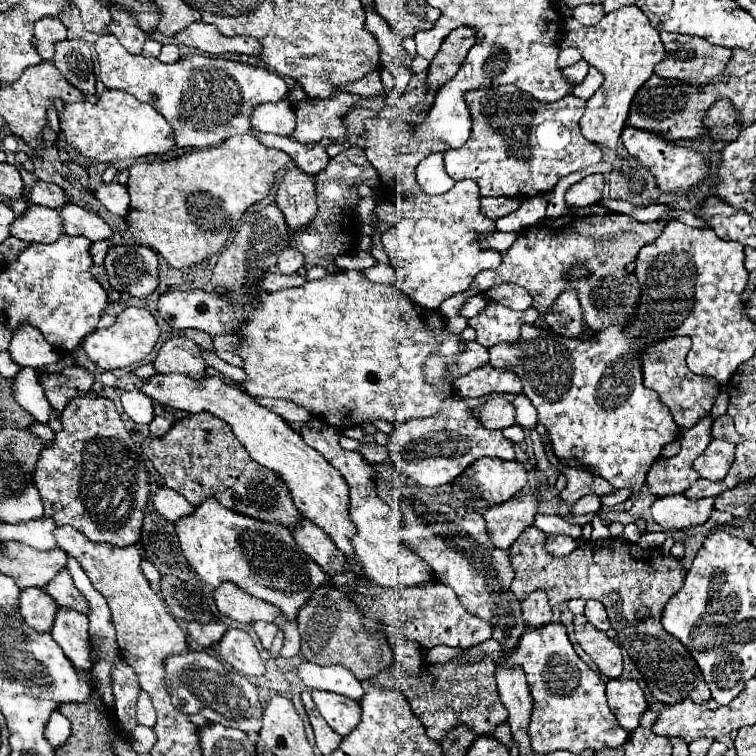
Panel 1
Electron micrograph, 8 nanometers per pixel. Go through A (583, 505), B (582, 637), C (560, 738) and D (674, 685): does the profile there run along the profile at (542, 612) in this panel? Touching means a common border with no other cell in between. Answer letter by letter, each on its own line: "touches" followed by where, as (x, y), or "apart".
A: apart
B: apart
C: touches (539, 625)
D: touches (545, 593)

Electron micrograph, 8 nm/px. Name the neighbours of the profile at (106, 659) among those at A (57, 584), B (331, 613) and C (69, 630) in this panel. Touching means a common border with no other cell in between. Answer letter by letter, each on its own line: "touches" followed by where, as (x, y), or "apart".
A: touches (78, 589)
B: apart
C: touches (88, 631)

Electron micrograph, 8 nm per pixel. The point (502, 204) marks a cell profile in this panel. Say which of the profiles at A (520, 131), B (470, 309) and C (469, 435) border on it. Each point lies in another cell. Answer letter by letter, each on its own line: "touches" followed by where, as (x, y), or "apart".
A: touches (502, 196)
B: apart
C: apart

